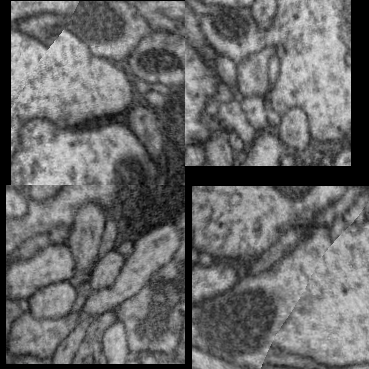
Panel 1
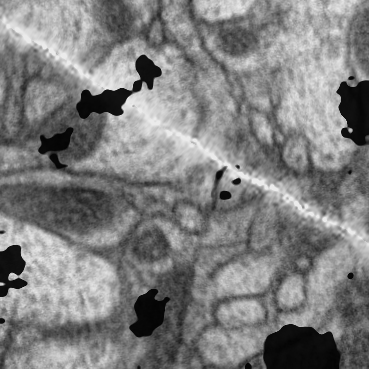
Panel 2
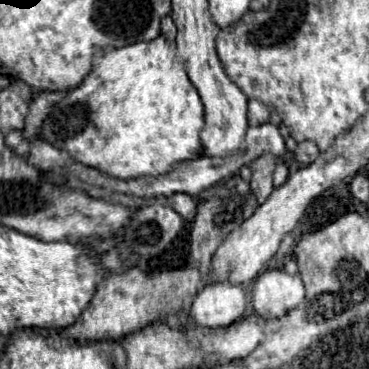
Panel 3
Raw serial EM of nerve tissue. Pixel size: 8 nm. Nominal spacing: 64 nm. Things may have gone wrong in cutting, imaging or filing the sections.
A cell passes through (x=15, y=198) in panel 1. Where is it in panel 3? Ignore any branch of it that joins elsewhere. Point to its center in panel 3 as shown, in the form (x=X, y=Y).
(x=184, y=204)

